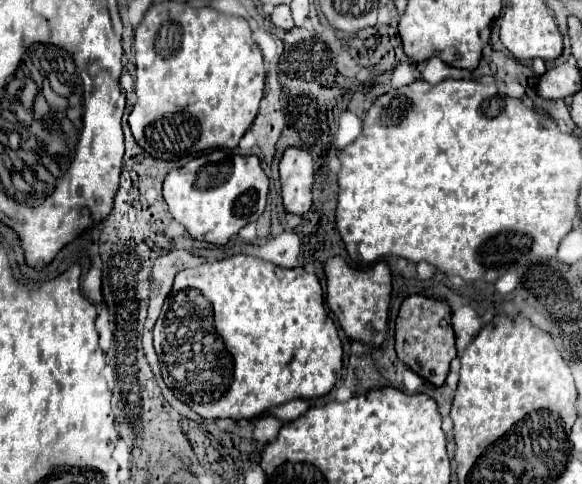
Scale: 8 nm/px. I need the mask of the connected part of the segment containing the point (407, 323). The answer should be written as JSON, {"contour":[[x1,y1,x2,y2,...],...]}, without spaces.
{"contour":[[422,295,406,297,396,317,396,353,406,367,416,371,422,379,430,381,432,385,440,387,448,375,450,361,456,357,448,303]]}

